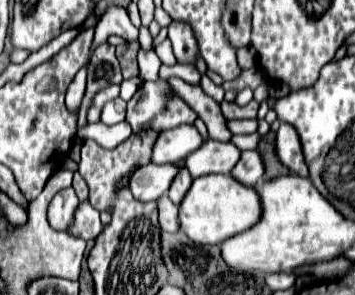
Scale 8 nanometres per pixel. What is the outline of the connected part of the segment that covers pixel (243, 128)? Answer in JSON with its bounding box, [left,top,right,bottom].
[228,121,258,133]

